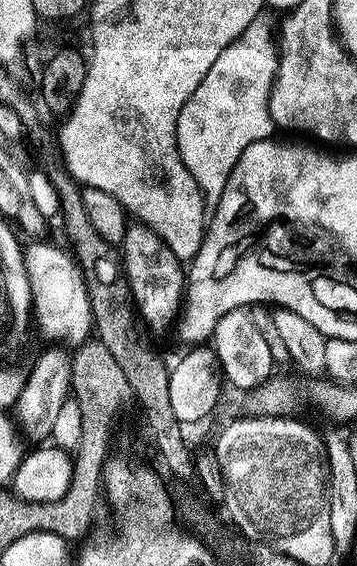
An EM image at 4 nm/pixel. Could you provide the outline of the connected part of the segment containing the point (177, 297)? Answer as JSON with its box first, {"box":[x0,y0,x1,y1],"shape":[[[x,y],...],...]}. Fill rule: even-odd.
{"box":[122,223,186,329],"shape":[[[139,223],[129,224],[128,234],[122,246],[123,276],[131,289],[131,300],[142,318],[143,324],[152,329],[164,329],[181,316],[182,306],[186,300],[186,269],[176,256],[168,250],[168,245],[154,231]]]}

